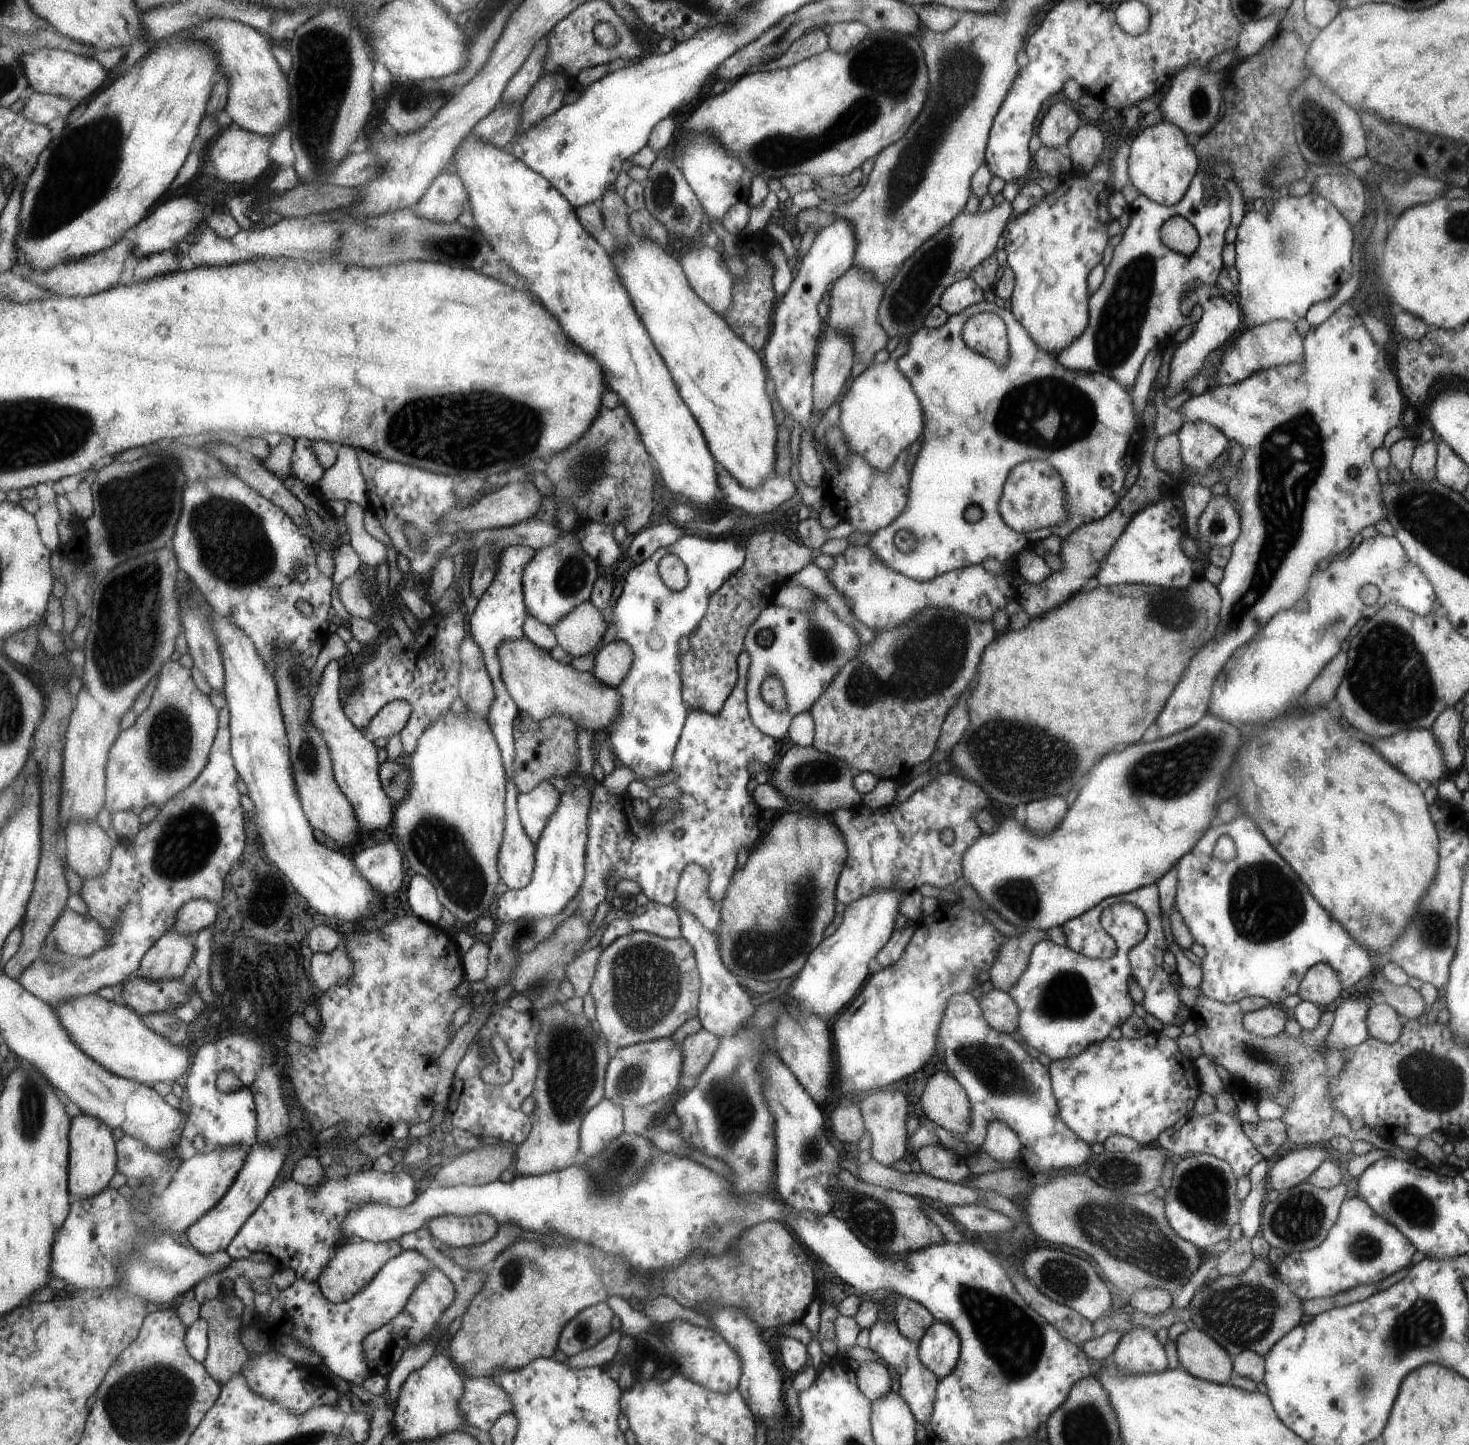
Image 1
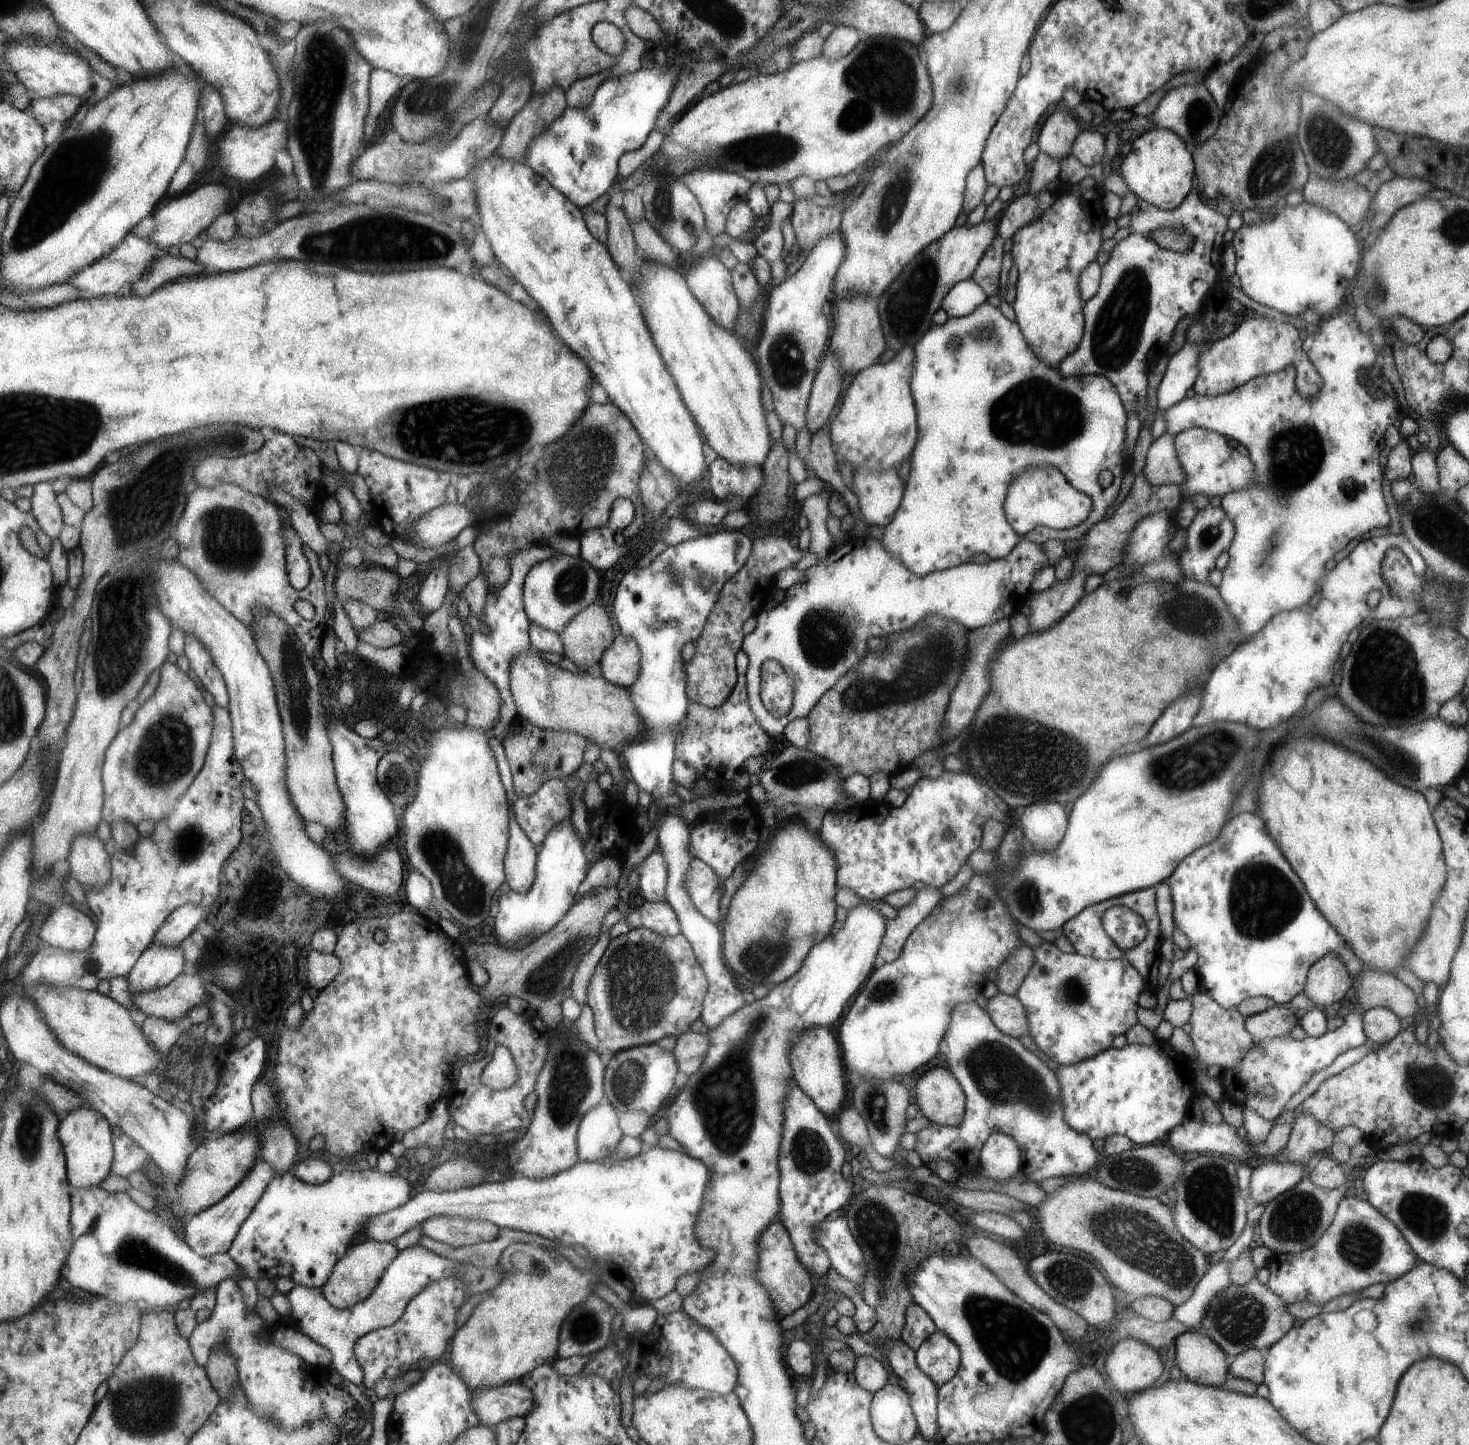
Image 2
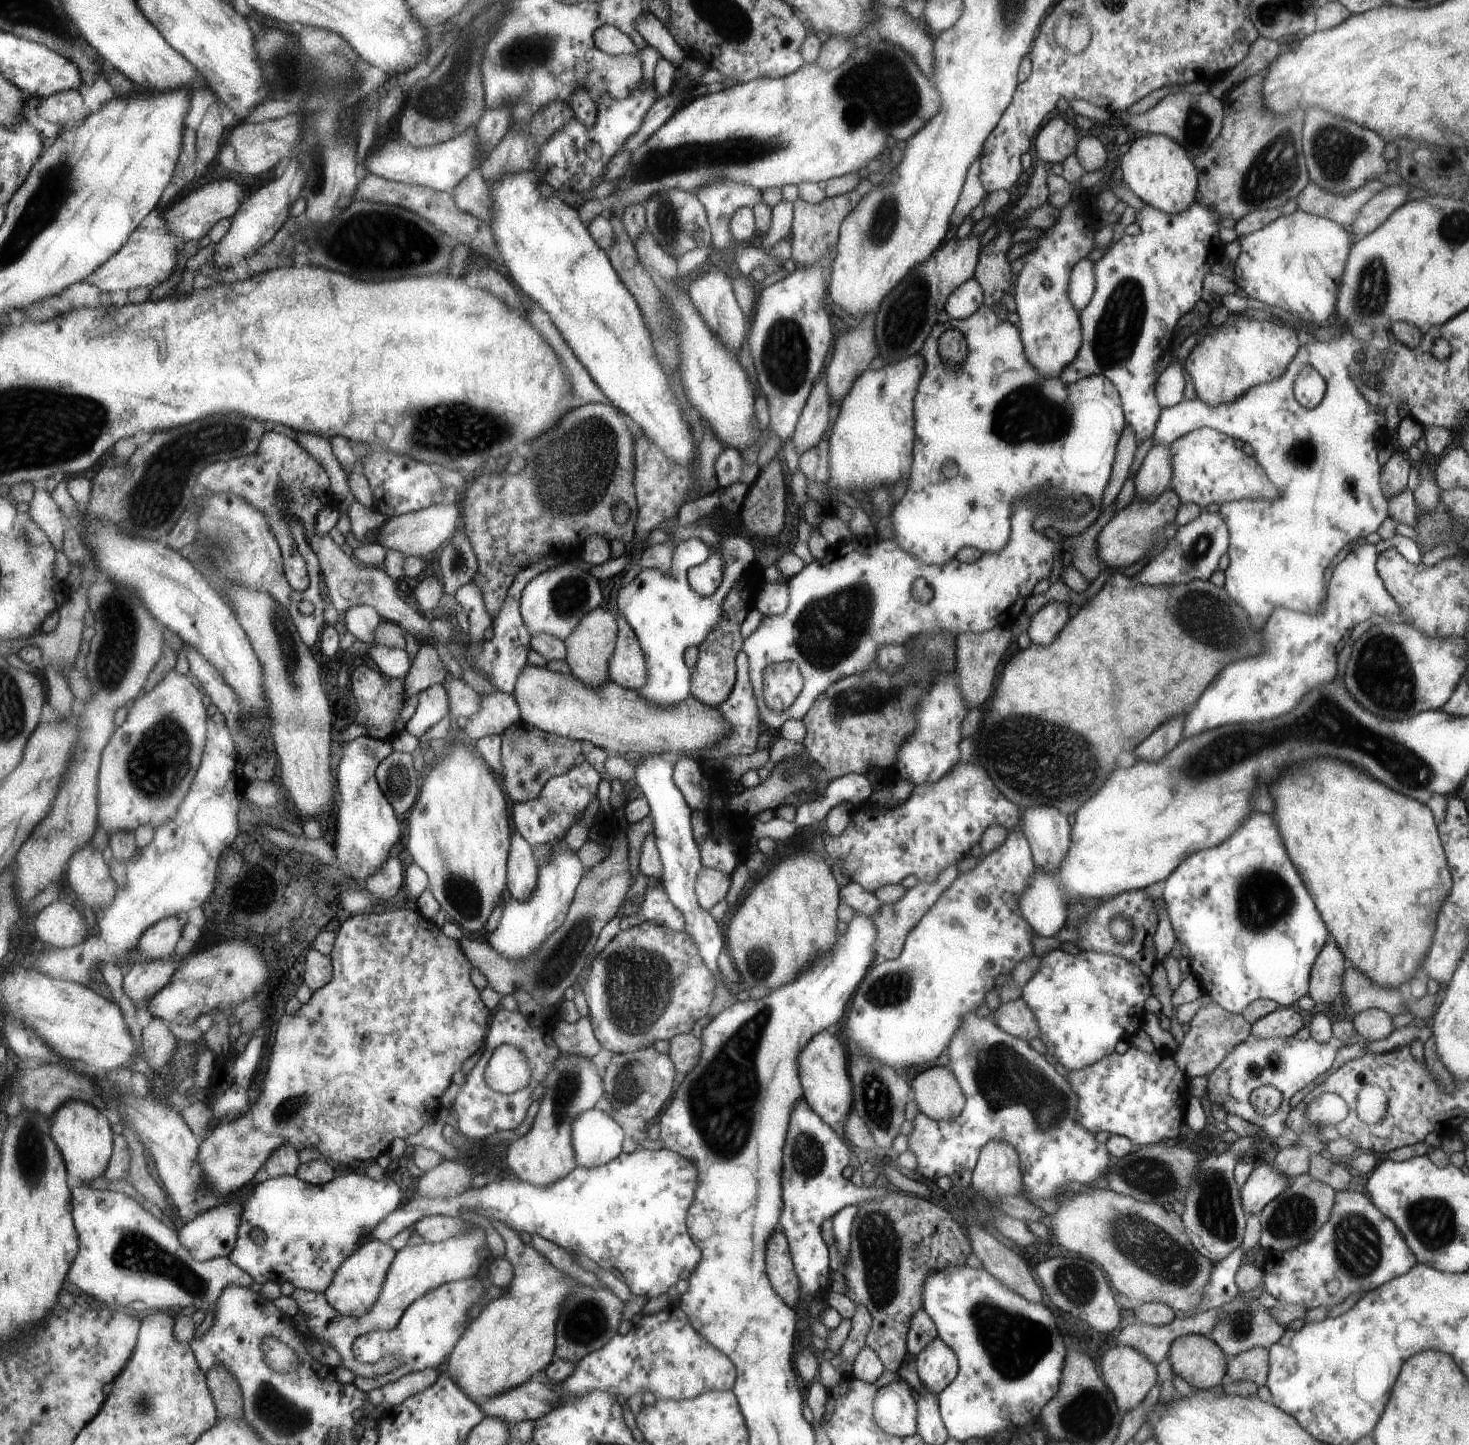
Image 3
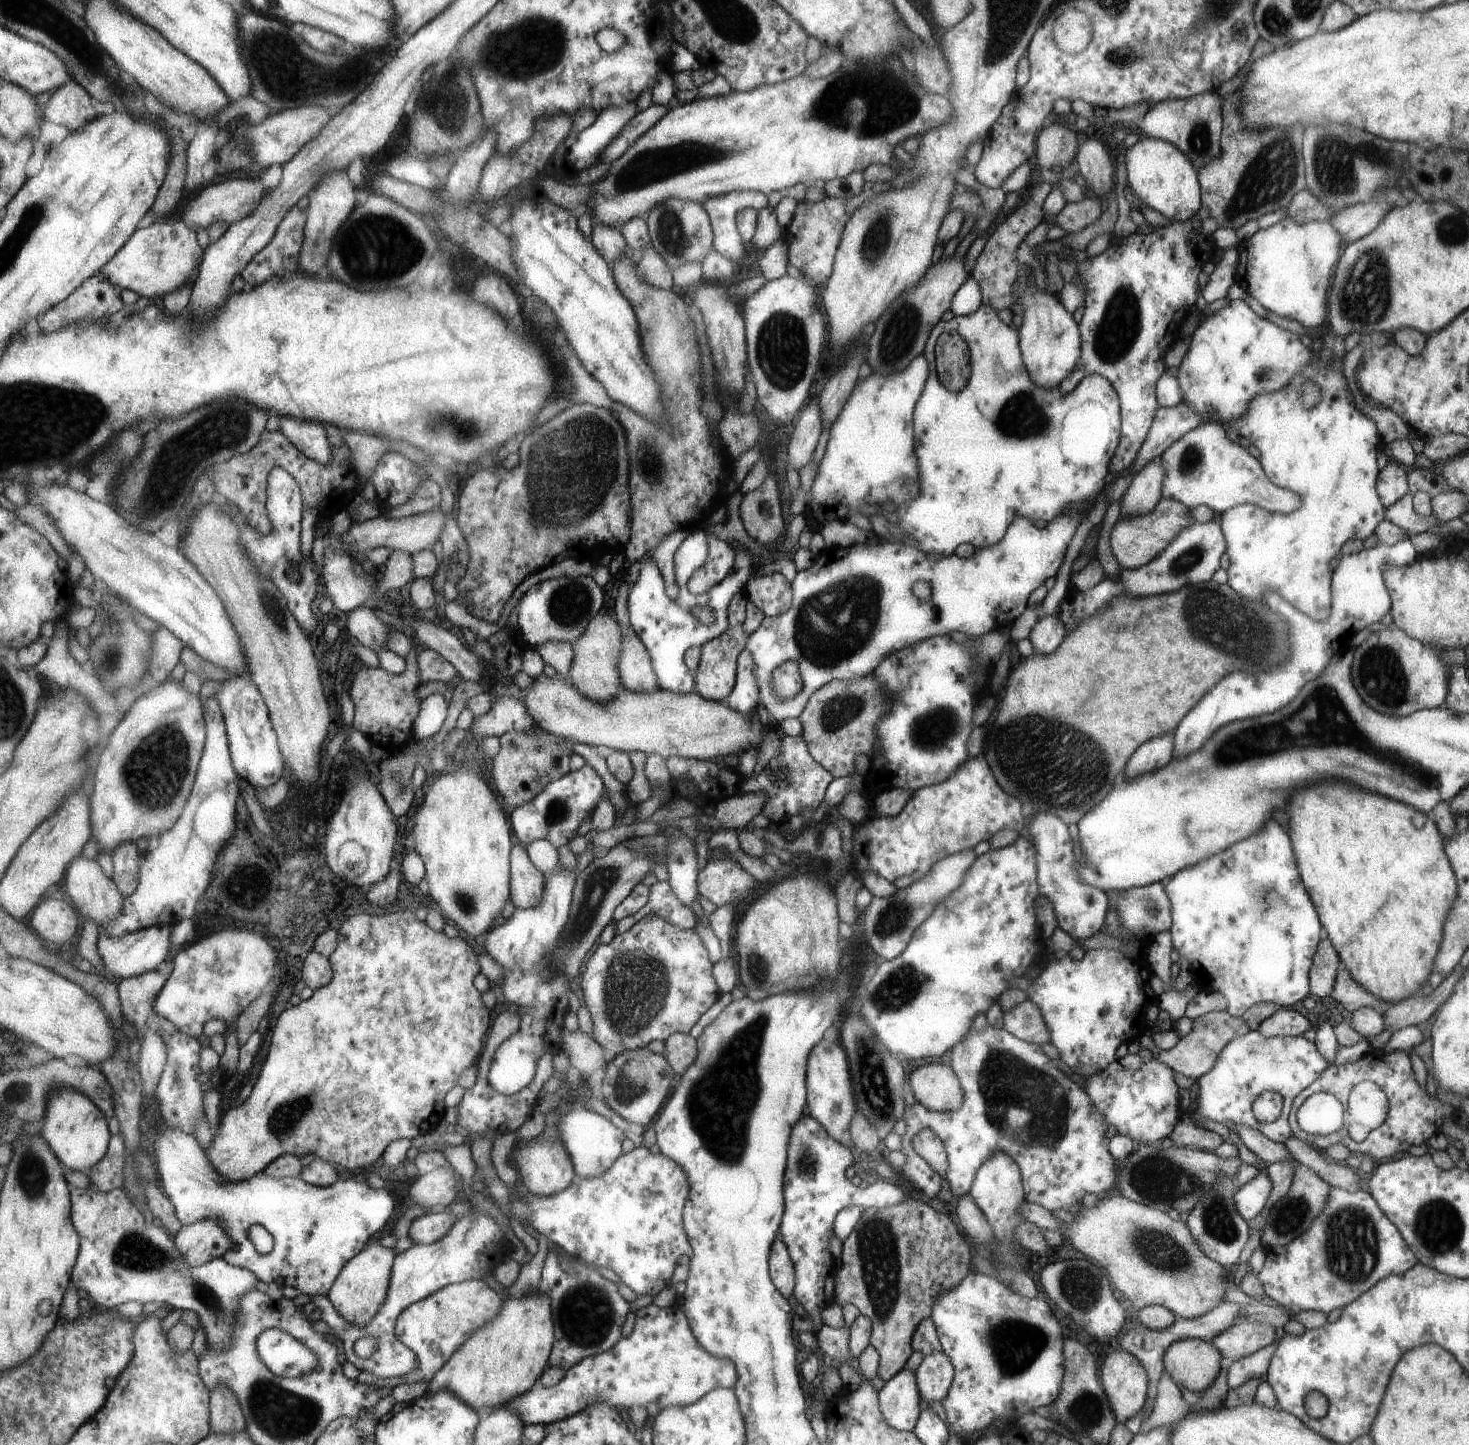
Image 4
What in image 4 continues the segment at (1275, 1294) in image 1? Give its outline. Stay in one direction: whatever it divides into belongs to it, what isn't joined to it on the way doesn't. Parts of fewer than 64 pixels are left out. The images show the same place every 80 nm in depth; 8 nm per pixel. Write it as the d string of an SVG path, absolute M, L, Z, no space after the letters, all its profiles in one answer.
M1243 1321L1226 1328L1210 1342L1221 1351L1221 1356L1226 1358L1227 1363L1232 1363L1267 1346L1273 1337L1276 1337L1276 1329L1272 1326L1255 1321Z

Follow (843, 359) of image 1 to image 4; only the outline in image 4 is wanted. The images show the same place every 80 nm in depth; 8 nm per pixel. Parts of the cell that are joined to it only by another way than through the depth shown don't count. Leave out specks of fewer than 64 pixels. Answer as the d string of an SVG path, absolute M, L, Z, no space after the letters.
M817 394L801 409L801 414L795 420L790 436L787 452L788 462L797 471L811 461L811 453L817 444L817 438L821 432L822 422L820 419Z

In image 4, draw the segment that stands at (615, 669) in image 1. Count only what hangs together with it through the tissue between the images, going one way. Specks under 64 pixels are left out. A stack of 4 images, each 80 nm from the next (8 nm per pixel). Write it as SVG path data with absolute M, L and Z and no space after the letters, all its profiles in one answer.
M623 580L618 588L614 603L616 620L622 626L622 633L624 634L622 657L619 665L621 680L627 691L653 693L660 690L658 676L649 649L639 638L630 619L628 605L630 590L631 588Z

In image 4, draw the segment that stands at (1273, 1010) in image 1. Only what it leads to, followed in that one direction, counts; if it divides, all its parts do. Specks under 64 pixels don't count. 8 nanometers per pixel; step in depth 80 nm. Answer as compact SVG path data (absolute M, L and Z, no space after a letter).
M1278 1007L1278 1009L1259 1023L1256 1031L1265 1038L1294 1037L1302 1035L1309 1028L1309 1022L1299 1012L1293 1012L1293 1008Z

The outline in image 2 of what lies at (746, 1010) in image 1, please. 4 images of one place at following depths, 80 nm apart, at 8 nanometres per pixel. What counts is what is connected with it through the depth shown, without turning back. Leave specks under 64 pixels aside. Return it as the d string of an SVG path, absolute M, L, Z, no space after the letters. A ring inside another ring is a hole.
M725 528L721 532L713 534L691 536L688 541L683 541L678 545L669 545L662 553L659 553L646 568L633 566L626 571L617 588L617 593L613 603L613 616L620 626L620 630L633 637L641 649L641 668L638 679L635 684L629 688L629 692L636 706L636 711L640 714L646 734L642 735L641 741L628 743L621 752L620 758L623 758L628 766L632 780L638 788L651 793L653 800L658 805L657 815L660 815L658 846L668 862L668 901L677 911L682 926L682 933L687 936L695 951L696 961L700 963L708 979L708 990L704 994L703 1009L700 1018L707 1030L716 1027L724 1020L728 1014L735 1013L746 1002L743 1002L741 992L733 986L729 968L723 966L721 962L721 937L717 930L717 924L710 921L704 914L701 914L689 898L686 887L686 876L689 872L689 863L692 856L689 854L689 825L679 815L679 808L683 806L683 798L675 792L675 780L673 779L673 762L676 759L676 746L679 742L682 732L681 726L688 717L688 708L691 704L688 695L688 666L683 660L683 648L689 643L694 643L703 632L705 623L708 621L709 613L715 605L720 590L725 582L740 572L740 568L752 554L752 541L741 533L739 529ZM674 573L680 575L677 580ZM703 577L707 577L712 585L709 589L702 589L698 584Z

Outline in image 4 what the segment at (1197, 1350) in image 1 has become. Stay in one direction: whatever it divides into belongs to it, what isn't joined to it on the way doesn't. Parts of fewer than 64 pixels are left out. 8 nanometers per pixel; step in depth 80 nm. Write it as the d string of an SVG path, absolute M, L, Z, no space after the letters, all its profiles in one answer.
M1188 1338L1172 1342L1165 1349L1161 1363L1177 1386L1203 1392L1217 1376L1221 1357L1207 1341Z

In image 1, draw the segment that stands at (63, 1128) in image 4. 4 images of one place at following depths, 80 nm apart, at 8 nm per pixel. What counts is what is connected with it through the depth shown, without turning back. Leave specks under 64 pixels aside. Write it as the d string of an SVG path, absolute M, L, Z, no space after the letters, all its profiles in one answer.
M80 1113L72 1118L69 1133L70 1148L70 1194L73 1199L91 1198L103 1192L118 1172L118 1150L113 1138L113 1128L95 1115Z

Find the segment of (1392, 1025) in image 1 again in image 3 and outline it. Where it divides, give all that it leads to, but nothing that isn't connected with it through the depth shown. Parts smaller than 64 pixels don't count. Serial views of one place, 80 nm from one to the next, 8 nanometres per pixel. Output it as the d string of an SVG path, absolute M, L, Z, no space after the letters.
M1365 1009L1352 1018L1354 1030L1368 1041L1386 1038L1394 1030L1391 1017L1381 1009Z

